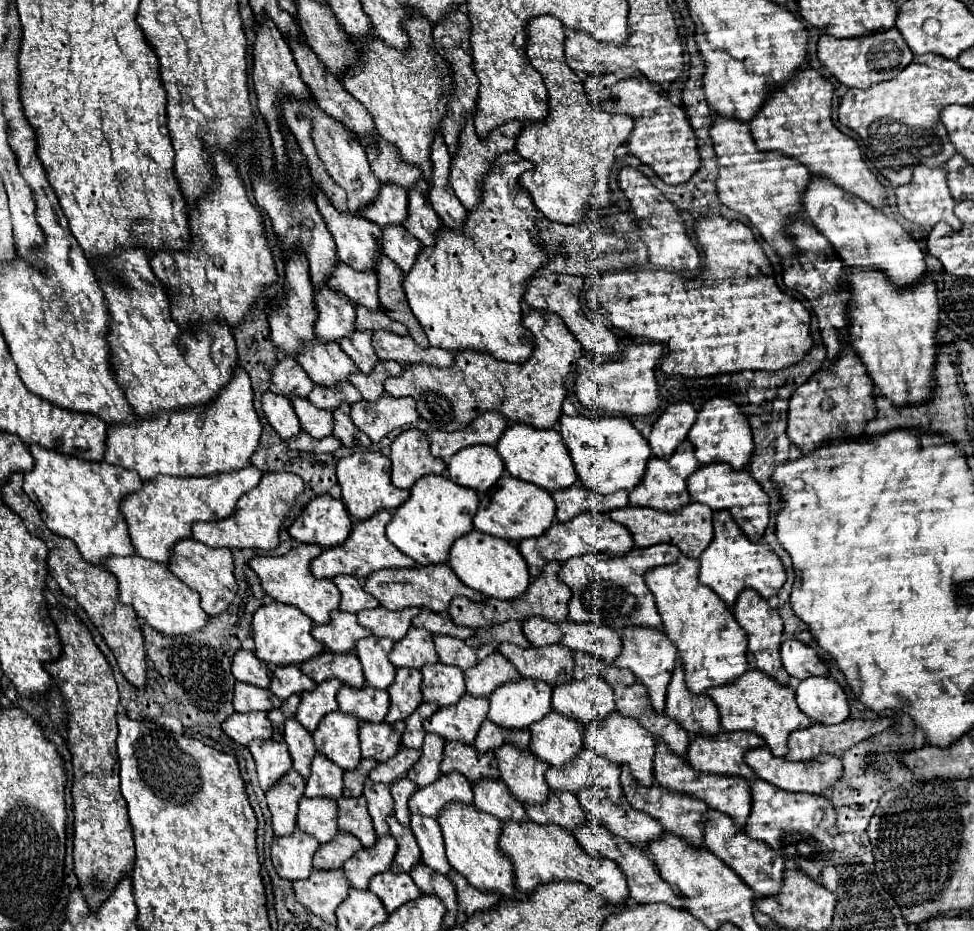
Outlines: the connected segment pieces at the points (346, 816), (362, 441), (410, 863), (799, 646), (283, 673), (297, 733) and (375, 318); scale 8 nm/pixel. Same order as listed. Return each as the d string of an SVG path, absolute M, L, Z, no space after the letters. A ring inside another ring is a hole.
M365 797L357 799L339 799L339 831L355 835L365 849L371 849L377 843L375 831L373 831L373 821L367 811Z
M341 405L339 409L335 409L333 419L335 419L335 429L333 435L345 445L345 447L359 447L359 449L367 449L371 447L371 439L361 433L355 423L349 417L349 405Z
M389 817L387 823L391 827L391 837L397 841L399 847L395 855L395 863L391 865L391 873L409 873L421 861L421 849L409 827L399 825L395 817Z
M789 639L781 645L781 661L783 667L787 669L787 673L793 679L807 679L807 677L825 677L827 675L827 667L825 663L819 659L819 655L807 647L801 641Z
M285 665L285 667L275 669L269 691L273 695L277 695L281 701L285 701L291 695L301 695L305 691L313 691L315 687L317 687L317 683L311 681L307 675L303 675L299 667Z
M291 717L291 721L287 721L287 725L285 725L285 741L289 745L293 769L303 779L307 779L311 775L311 761L317 753L313 747L311 733L307 733L307 729L301 729L299 721L295 721L295 717Z
M357 307L357 321L355 321L357 331L377 331L377 329L385 329L397 335L407 335L407 329L395 321L391 321L383 311L379 313L371 313L369 309Z

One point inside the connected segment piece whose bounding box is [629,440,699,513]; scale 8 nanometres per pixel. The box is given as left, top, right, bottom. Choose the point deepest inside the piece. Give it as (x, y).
(664, 487)

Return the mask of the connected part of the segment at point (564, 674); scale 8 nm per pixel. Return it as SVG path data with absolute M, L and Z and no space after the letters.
M499 645L497 649L511 661L523 679L539 679L557 687L573 679L573 651L561 645L519 649L515 645Z

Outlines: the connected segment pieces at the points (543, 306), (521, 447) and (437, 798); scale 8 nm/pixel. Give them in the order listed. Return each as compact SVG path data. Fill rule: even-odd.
M535 275L531 279L527 291L525 291L525 303L531 305L537 311L551 311L557 313L567 329L577 337L577 341L583 345L583 349L605 357L613 357L619 351L619 343L615 339L615 334L611 333L607 327L593 325L587 315L581 309L579 303L579 293L583 291L583 277L581 275Z
M509 425L499 439L497 451L505 463L505 469L527 483L533 483L545 491L557 491L567 489L577 481L577 473L573 467L573 461L569 457L569 451L561 439L561 435L553 429L535 429L529 425Z
M449 773L449 775L441 775L439 781L413 793L409 801L409 811L413 815L427 815L437 819L445 809L445 805L455 801L471 805L473 789L471 785L467 785L465 777L459 777L459 773Z

